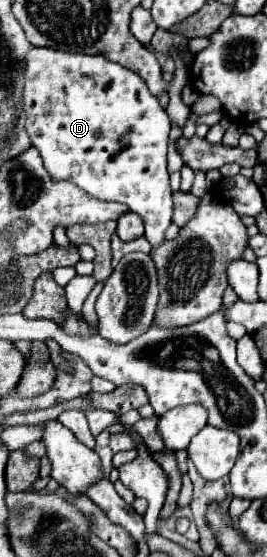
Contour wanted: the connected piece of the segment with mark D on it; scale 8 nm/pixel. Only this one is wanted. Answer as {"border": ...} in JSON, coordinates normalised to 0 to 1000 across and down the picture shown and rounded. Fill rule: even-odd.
{"border":[[[112,86],[90,101],[90,197],[97,237],[142,266],[195,323],[255,323],[367,359],[472,366],[547,406],[569,442],[614,434],[614,413],[644,395],[644,341],[622,305],[622,259],[637,212],[592,180],[554,165],[539,144],[390,101],[232,93],[202,86]]]}

